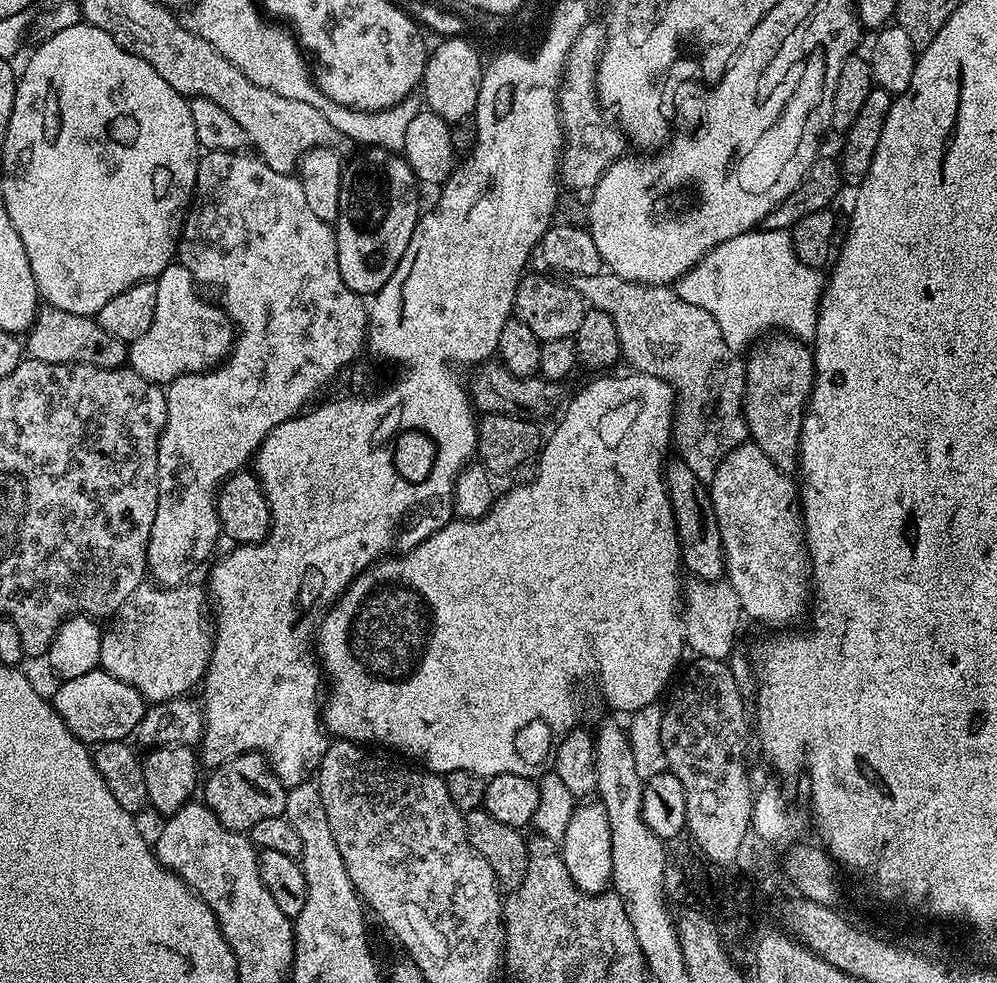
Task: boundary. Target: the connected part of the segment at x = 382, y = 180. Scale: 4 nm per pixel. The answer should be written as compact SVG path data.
M373 147L365 152L368 152L365 156L343 165L340 173L340 217L334 221L338 270L342 274L342 282L346 282L346 286L350 286L350 290L357 292L361 298L371 297L380 292L386 282L390 282L390 274L398 270L398 262L402 262L402 254L406 254L414 226L422 215L420 196L416 193L418 181L403 155Z

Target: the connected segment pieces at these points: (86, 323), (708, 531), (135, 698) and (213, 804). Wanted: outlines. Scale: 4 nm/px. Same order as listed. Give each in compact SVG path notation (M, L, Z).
M51 306L37 311L36 321L26 333L26 352L33 360L51 364L89 364L99 368L123 368L128 364L128 345L106 334L93 317L70 314Z
M676 458L667 465L664 482L668 485L668 497L672 503L672 513L676 523L676 533L680 539L680 559L683 567L688 568L697 580L719 581L725 575L724 551L722 550L722 530L718 530L718 518L714 514L712 494L709 485L699 480L686 466Z
M101 667L78 678L64 680L61 685L50 696L50 703L62 722L66 722L68 729L84 744L95 746L111 740L127 741L135 733L138 722L142 722L146 707L144 696Z
M247 752L219 764L207 773L208 781L202 784L202 802L211 810L218 822L235 832L251 833L262 818L278 818L286 810L288 789L272 771L268 758L260 752Z

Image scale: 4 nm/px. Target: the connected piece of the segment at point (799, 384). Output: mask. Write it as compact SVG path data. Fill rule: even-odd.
M772 334L761 339L750 355L744 374L744 420L748 423L751 443L757 444L780 472L795 473L800 458L802 422L816 380L813 353L805 341L787 334Z

